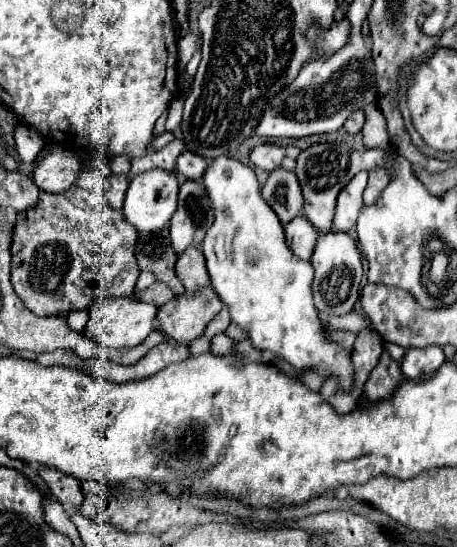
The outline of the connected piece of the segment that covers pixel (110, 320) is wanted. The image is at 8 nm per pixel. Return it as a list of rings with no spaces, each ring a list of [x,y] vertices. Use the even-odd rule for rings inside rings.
[[[107,297],[107,299],[99,299],[89,309],[87,329],[89,329],[89,333],[93,333],[95,341],[101,347],[129,349],[129,347],[139,345],[155,329],[157,311],[159,311],[157,305],[145,303],[145,301],[135,299],[135,297]]]

